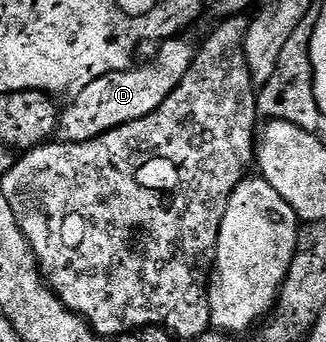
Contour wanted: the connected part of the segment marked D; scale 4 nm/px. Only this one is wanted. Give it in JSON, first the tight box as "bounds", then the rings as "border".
{"bounds":[56,37,196,143],"border":[[[171,37],[157,44],[158,52],[154,55],[151,63],[146,63],[143,67],[135,66],[133,69],[124,71],[113,71],[88,85],[77,88],[74,103],[61,108],[58,116],[58,128],[56,130],[56,139],[60,143],[83,143],[92,141],[112,129],[116,129],[125,123],[140,121],[140,117],[148,117],[156,109],[160,109],[162,102],[174,92],[174,86],[182,80],[182,74],[189,67],[190,62],[194,60],[196,50],[195,44],[190,44],[184,37]]]}

